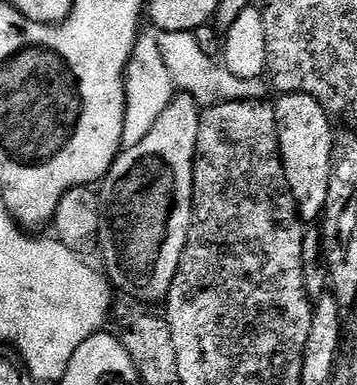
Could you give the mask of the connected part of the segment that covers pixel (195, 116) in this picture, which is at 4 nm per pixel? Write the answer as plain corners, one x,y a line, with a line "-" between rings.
176,92
142,142
121,149
107,176
99,183
98,254
104,257
103,273
121,295
139,298
149,304
163,303
170,292
170,284
174,284
174,276
178,272
178,264
182,260
182,252
192,227
192,165
201,113
202,107
194,100
194,96

